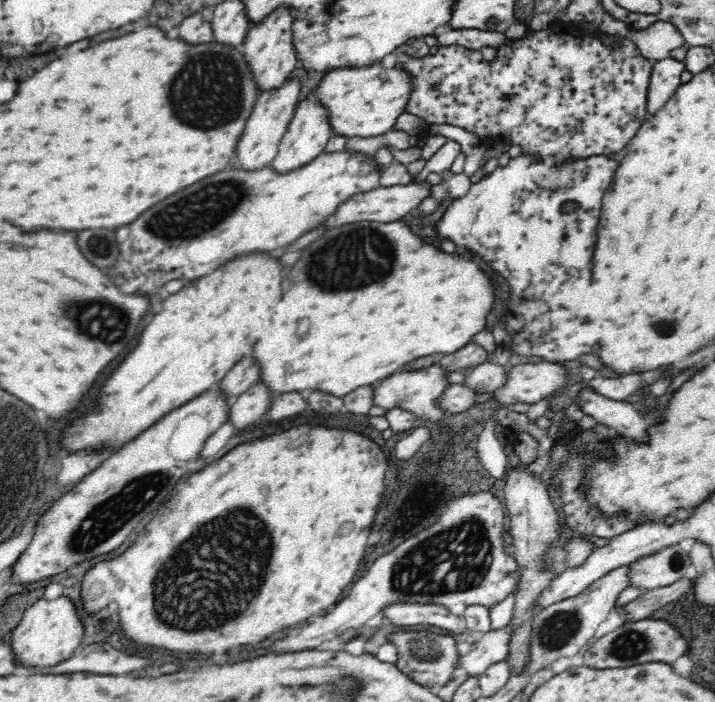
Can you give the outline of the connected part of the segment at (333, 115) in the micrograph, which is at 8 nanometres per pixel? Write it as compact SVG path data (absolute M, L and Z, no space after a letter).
M380 63L366 66L366 68L338 68L338 70L327 71L322 75L321 80L314 84L309 93L309 98L321 104L325 110L328 124L332 133L348 138L371 138L384 135L391 130L399 114L405 112L406 102L411 91L409 76L401 68L384 69Z

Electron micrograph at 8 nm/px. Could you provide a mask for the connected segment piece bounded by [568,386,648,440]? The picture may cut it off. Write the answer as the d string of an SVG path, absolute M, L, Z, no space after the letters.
M576 386L568 396L578 404L580 411L592 416L598 424L611 428L614 434L618 432L640 440L648 428L648 422L636 412L634 406L624 404L625 401L612 400L590 387L580 386Z

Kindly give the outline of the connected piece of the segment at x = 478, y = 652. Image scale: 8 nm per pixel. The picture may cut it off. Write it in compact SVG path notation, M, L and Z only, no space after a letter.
M508 626L502 630L487 632L480 642L473 644L468 654L458 657L455 667L464 674L479 676L491 664L506 659L510 634Z

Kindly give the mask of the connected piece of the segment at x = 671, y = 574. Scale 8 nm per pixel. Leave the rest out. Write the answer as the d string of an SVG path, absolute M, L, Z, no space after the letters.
M676 544L640 557L627 565L627 582L630 588L650 590L670 586L676 580L691 575L691 572L689 553Z

